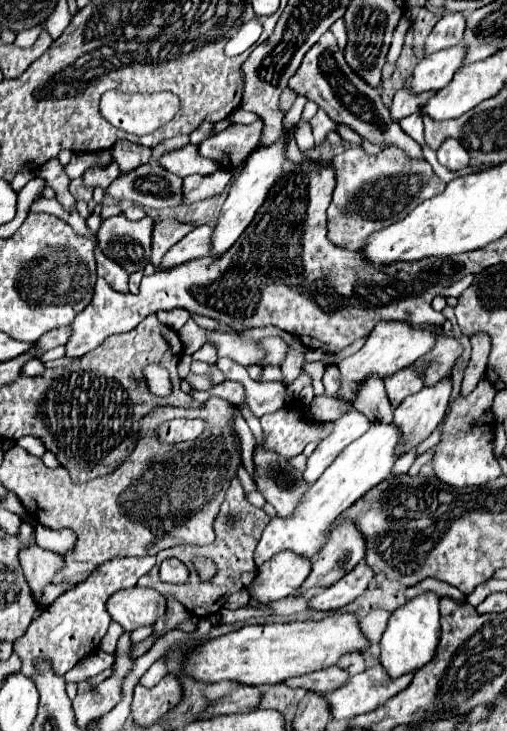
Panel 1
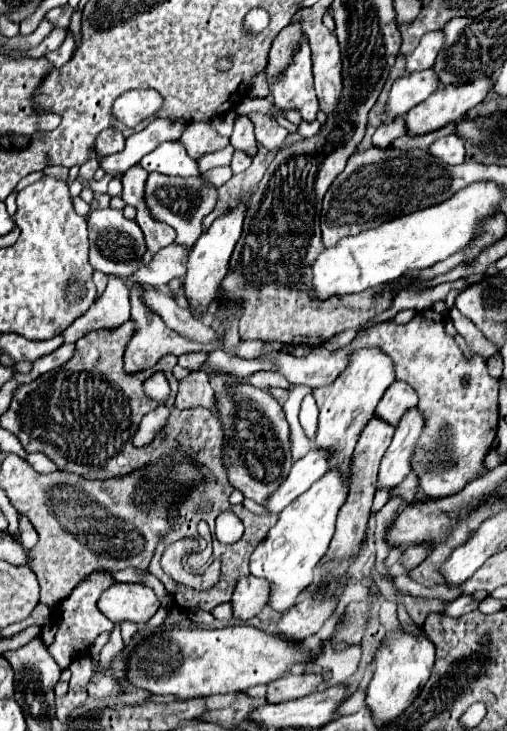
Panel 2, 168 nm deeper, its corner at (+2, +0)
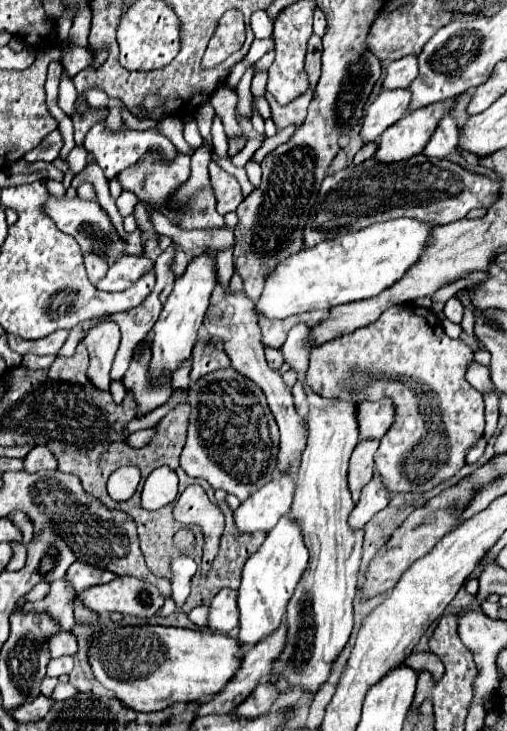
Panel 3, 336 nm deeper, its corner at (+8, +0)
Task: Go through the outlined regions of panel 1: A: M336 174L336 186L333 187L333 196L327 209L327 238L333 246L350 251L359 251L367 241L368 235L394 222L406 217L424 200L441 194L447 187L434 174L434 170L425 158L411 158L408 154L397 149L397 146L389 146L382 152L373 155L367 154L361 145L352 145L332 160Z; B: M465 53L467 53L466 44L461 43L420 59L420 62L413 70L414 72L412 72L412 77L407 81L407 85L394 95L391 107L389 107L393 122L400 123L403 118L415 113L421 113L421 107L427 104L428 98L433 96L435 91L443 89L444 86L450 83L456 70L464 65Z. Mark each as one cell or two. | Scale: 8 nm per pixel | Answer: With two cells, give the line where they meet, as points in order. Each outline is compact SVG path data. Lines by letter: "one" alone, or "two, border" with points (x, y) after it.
A: one
B: two, border (406, 86), (414, 94), (428, 90), (434, 91)

